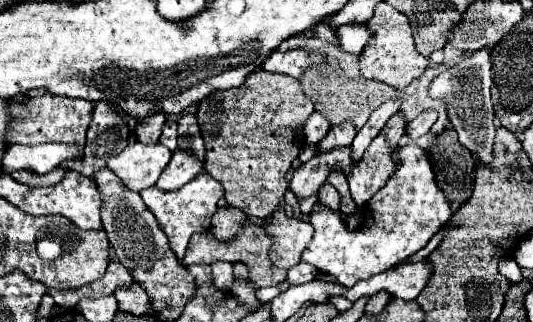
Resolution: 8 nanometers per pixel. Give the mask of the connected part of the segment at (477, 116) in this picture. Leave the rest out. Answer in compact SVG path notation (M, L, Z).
M482 47L478 51L472 51L464 55L462 63L442 71L436 75L428 87L428 95L432 99L438 99L446 105L448 119L458 133L458 139L468 151L476 153L480 161L488 163L492 157L492 143L494 143L494 133L500 123L496 123L494 107L490 101L490 87L492 87L492 77L490 77L490 49Z

